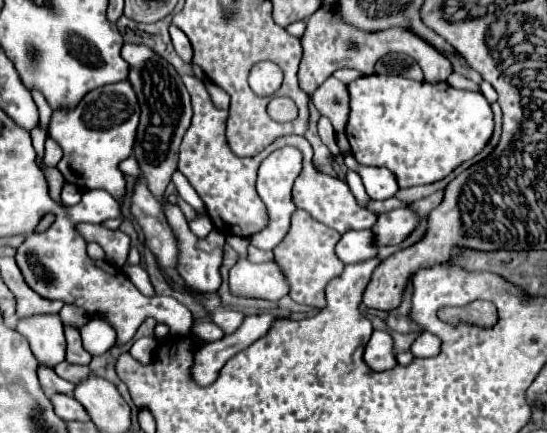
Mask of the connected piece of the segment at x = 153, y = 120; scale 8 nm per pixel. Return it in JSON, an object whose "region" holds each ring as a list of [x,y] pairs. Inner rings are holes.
{"region":[[[123,44],[121,48],[123,60],[129,64],[129,82],[141,104],[141,124],[137,128],[135,142],[135,158],[143,170],[143,178],[147,180],[149,190],[161,200],[165,186],[171,180],[171,174],[177,168],[177,152],[181,138],[191,122],[191,102],[189,92],[181,82],[181,76],[175,68],[153,52],[145,44]]]}

